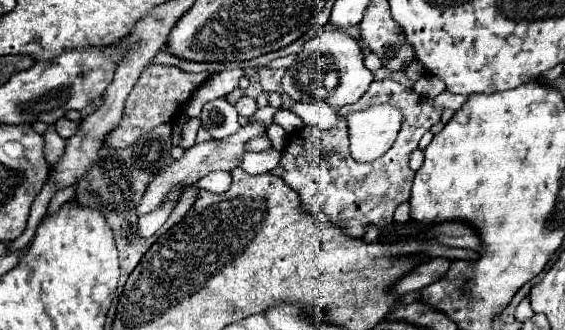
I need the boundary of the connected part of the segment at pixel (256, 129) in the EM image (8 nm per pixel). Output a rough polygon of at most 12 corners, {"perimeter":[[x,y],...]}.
{"perimeter":[[248,122],[234,136],[194,144],[152,178],[138,214],[152,212],[174,184],[194,186],[234,170],[244,144],[266,134]]}

